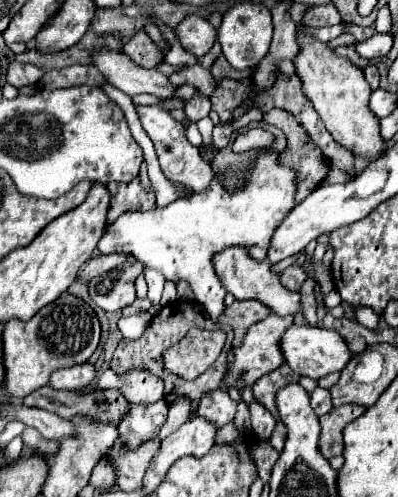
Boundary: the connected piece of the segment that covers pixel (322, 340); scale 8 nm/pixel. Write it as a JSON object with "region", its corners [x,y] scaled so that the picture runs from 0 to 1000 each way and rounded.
{"region":[[[736,652],[706,680],[706,704],[716,712],[721,732],[741,753],[776,757],[786,765],[802,765],[832,748],[857,748],[872,728],[882,724],[882,704],[872,688],[842,668],[822,660],[771,656],[771,652]]]}

